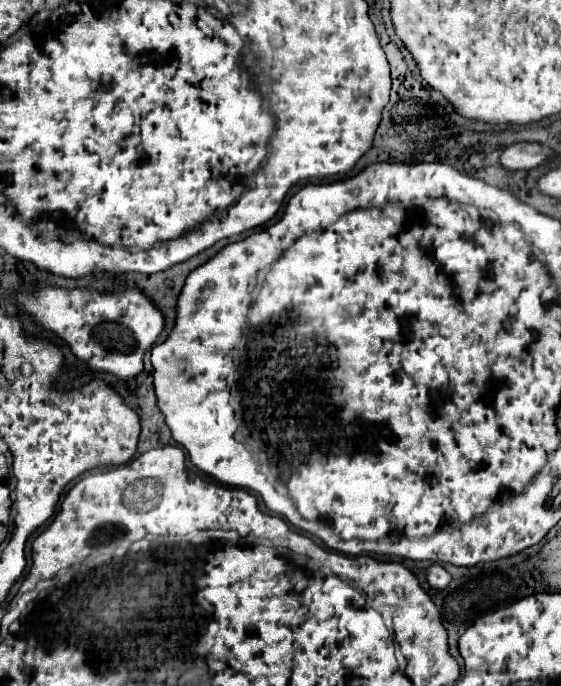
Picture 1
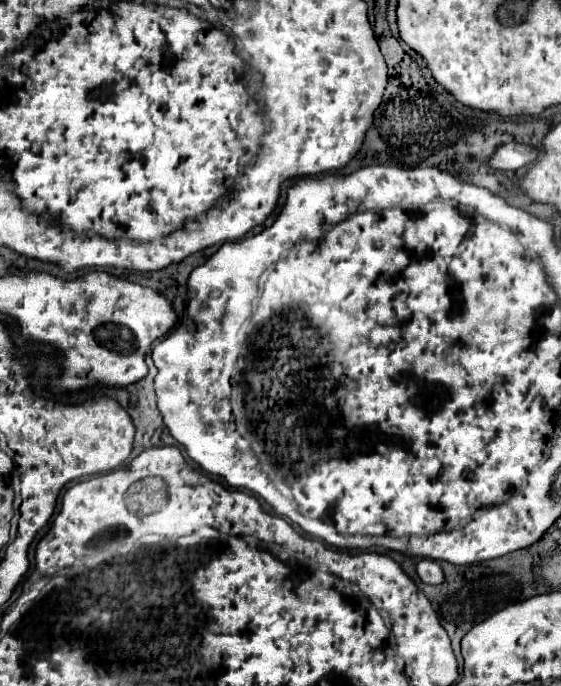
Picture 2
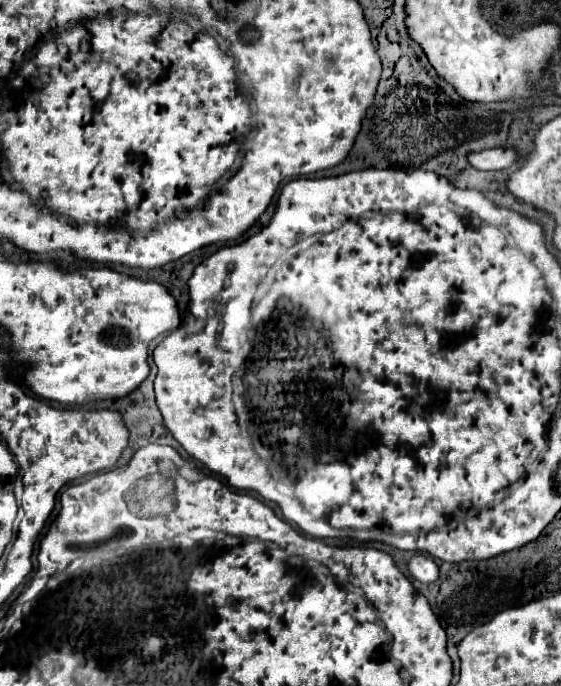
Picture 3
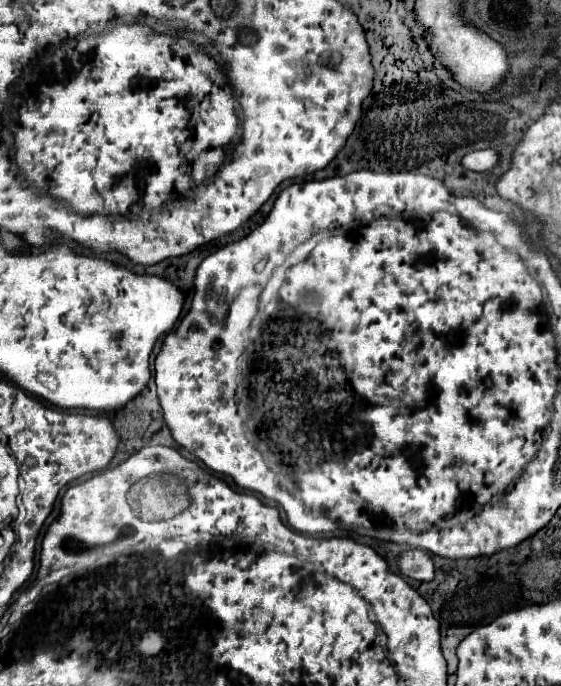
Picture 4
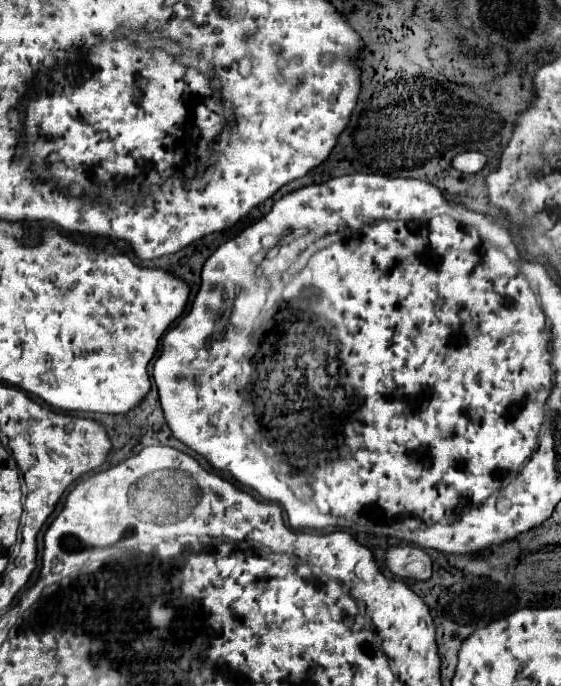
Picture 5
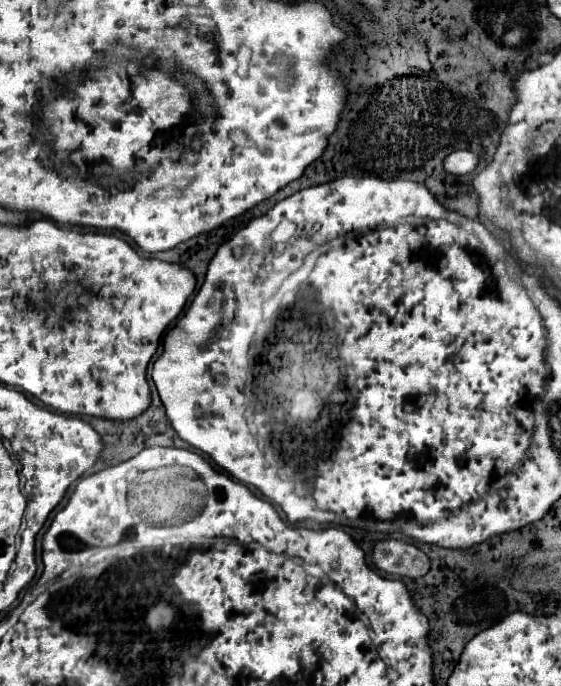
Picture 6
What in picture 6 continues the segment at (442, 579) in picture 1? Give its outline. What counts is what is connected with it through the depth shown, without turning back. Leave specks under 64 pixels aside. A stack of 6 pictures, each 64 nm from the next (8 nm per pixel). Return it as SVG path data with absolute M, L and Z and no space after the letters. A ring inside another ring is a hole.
M386 538L376 542L372 548L372 562L388 574L408 578L420 578L430 568L428 556L414 544L408 544L400 538Z

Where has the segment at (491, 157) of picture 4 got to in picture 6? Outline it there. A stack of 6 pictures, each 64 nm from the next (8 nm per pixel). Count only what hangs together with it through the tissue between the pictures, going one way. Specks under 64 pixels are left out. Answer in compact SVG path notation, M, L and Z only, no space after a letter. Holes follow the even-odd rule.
M456 150L444 158L442 166L448 174L470 174L478 166L478 156L468 150Z

